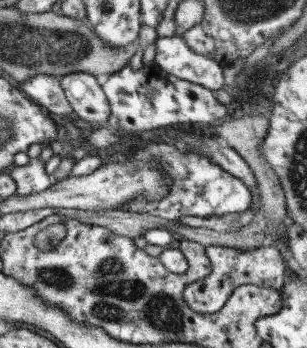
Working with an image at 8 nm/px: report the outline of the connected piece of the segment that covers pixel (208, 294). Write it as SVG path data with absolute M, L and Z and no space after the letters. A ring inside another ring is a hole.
M269 244L261 246L259 250L241 254L233 248L217 248L217 246L205 246L203 248L205 258L211 262L211 274L205 276L203 280L195 280L191 284L185 286L181 298L185 300L187 308L197 312L197 314L213 314L217 312L225 300L233 294L235 288L243 286L243 284L255 284L255 286L263 286L263 288L273 288L273 290L281 290L287 276L285 276L285 266L281 264L277 250L273 250Z

